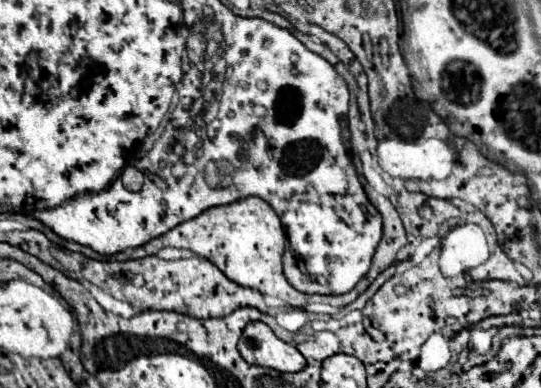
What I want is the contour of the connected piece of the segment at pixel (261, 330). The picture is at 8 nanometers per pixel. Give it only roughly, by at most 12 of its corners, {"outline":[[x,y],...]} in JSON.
{"outline":[[249,322],[237,348],[245,362],[277,372],[307,364],[263,322]]}

